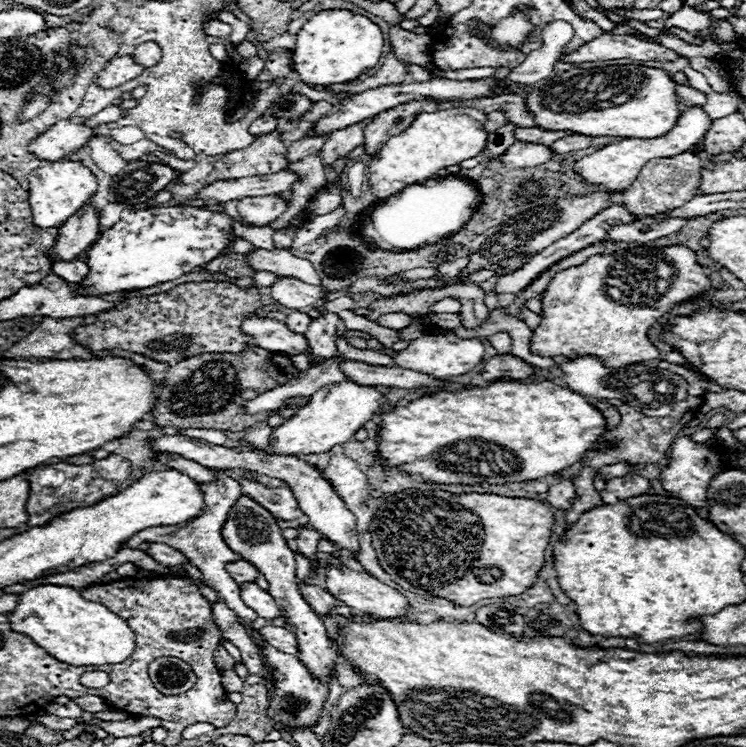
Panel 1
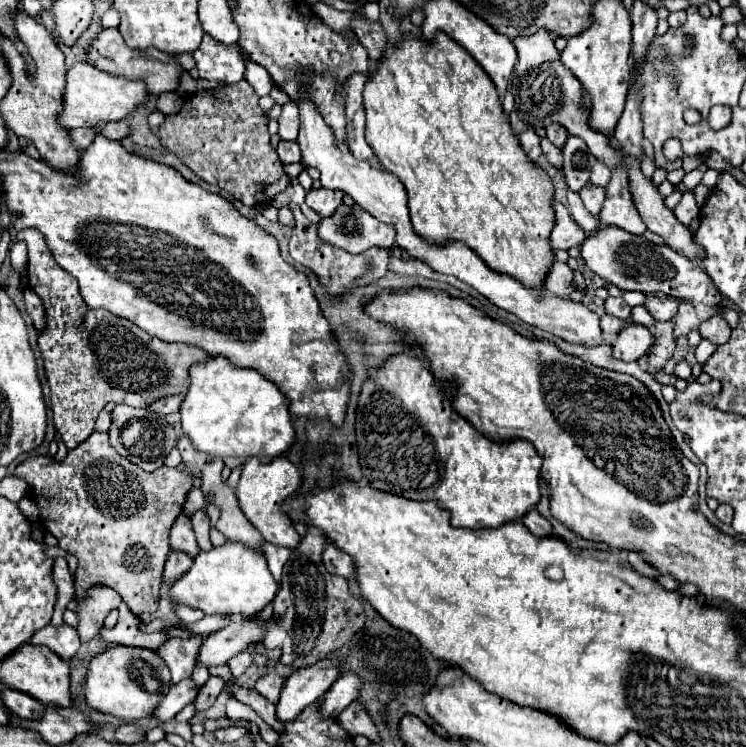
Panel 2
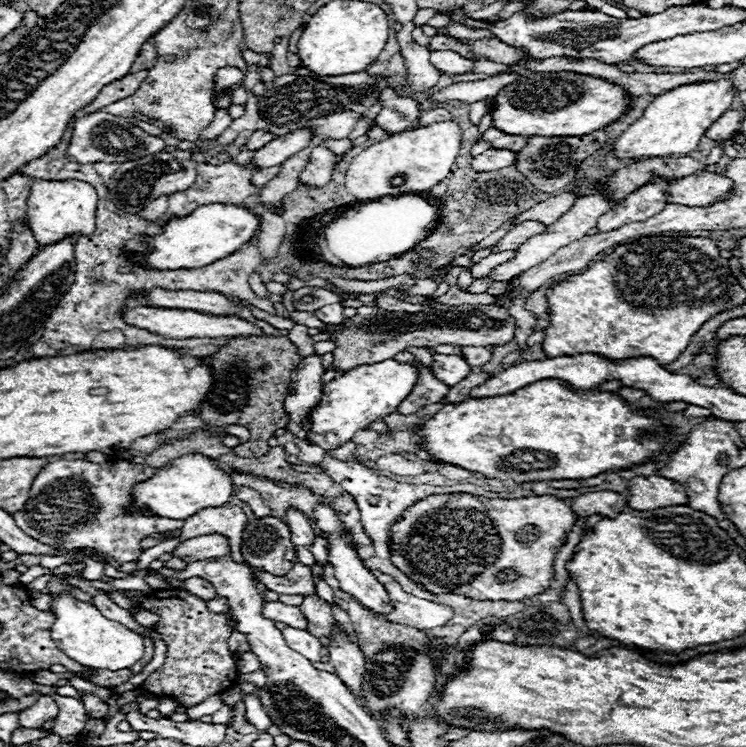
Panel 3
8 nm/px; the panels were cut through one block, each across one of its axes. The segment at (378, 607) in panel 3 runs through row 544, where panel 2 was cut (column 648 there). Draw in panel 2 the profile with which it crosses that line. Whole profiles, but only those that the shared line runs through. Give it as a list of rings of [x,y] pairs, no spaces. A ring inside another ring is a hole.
[[[630,324],[616,338],[614,358],[624,362],[636,362],[640,356],[648,354],[652,344],[654,344],[654,336],[646,326]]]

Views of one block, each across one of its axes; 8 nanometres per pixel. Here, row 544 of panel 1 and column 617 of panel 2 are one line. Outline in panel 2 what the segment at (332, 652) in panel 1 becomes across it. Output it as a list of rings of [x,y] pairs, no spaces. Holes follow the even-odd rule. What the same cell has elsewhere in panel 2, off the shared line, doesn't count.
[[[600,228],[580,246],[580,250],[582,260],[590,266],[590,270],[598,274],[604,282],[614,284],[620,290],[638,290],[642,294],[664,292],[676,300],[704,304],[712,310],[722,310],[730,306],[730,302],[720,296],[720,290],[712,284],[710,276],[700,264],[680,256],[666,244],[652,244],[644,236],[634,236],[620,228]]]

